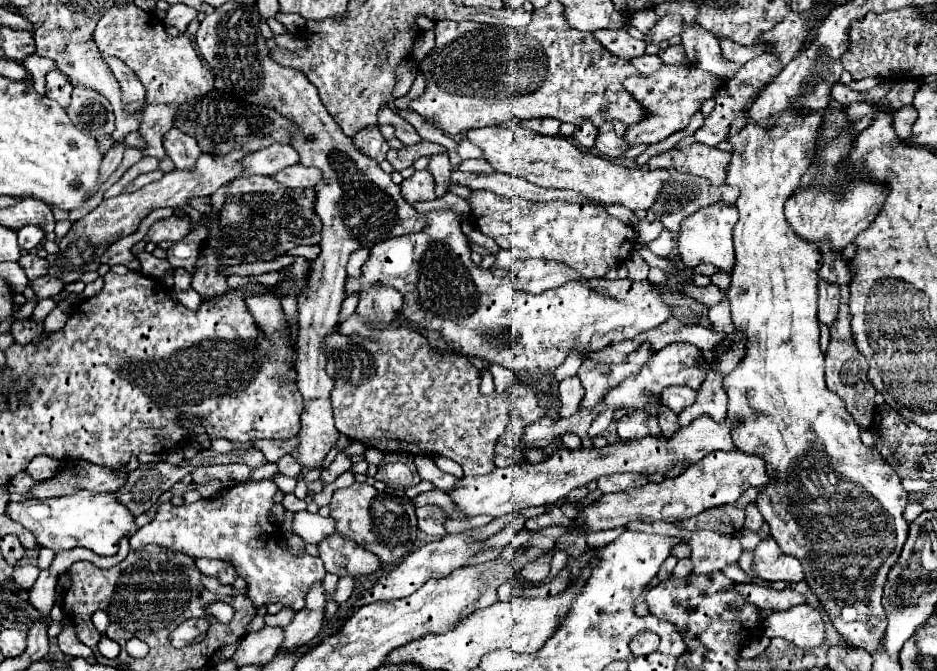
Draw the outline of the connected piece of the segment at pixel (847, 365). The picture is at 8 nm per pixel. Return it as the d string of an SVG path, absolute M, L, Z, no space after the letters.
M839 304L839 316L837 316L837 322L831 326L831 342L825 356L825 382L827 382L827 388L837 392L839 398L847 404L847 410L853 414L855 422L861 428L871 426L873 410L875 410L875 388L871 386L867 378L867 370L869 370L869 362L865 362L865 356L857 350L853 340L849 306Z

